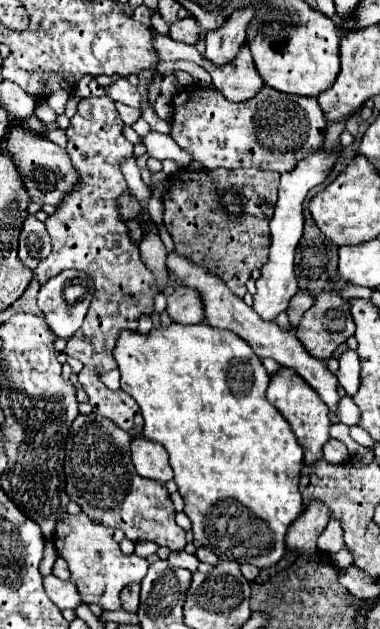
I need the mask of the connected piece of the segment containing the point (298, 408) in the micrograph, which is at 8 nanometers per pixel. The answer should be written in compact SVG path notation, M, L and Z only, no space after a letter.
M282 369L276 375L272 375L266 397L276 399L274 407L290 423L292 433L296 435L300 447L304 449L304 465L312 467L322 457L322 447L330 439L332 421L330 421L330 411L326 403L314 393L314 389L310 389L310 385L306 385L306 381L302 381L302 377L298 377L298 373L290 369Z

